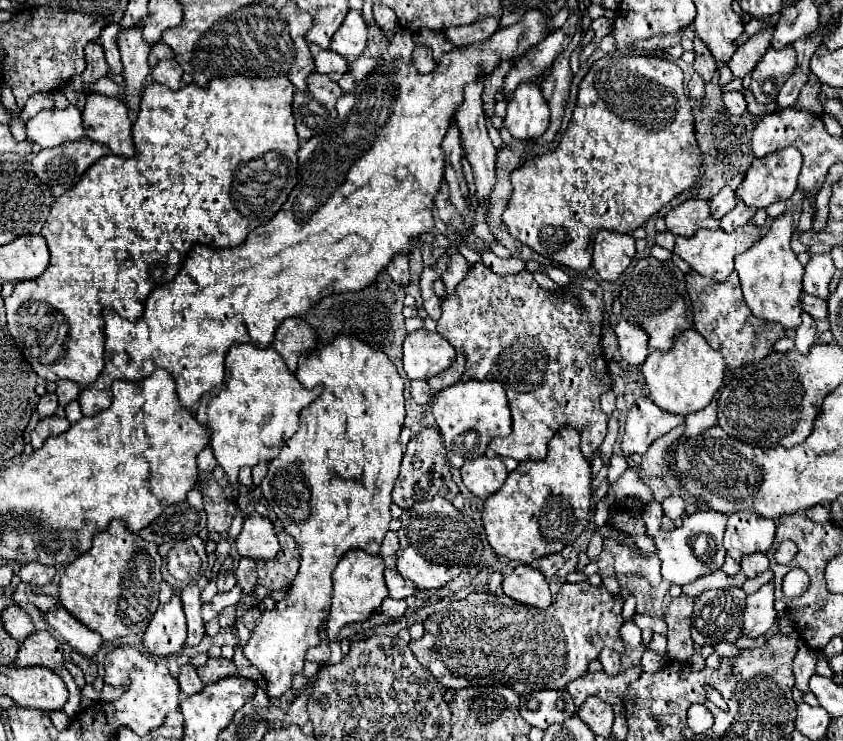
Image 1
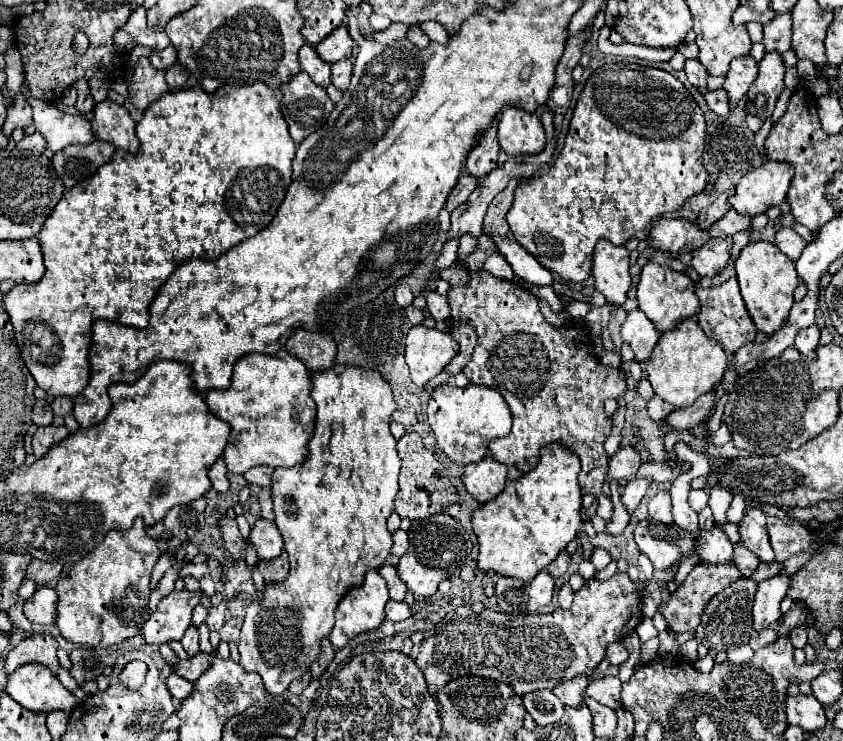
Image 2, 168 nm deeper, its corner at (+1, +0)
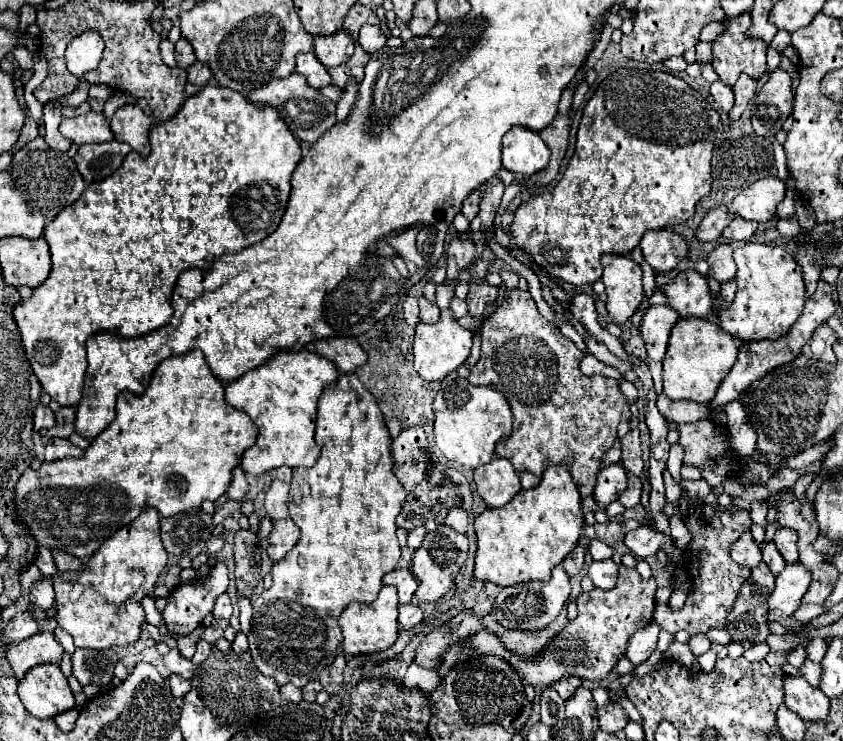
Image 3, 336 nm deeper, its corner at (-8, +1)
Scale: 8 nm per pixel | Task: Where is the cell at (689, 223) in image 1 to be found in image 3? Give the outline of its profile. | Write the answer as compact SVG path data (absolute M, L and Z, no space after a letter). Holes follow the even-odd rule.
M670 228L650 230L640 242L644 260L654 268L654 272L668 272L676 268L688 256L688 242L684 236L672 232Z

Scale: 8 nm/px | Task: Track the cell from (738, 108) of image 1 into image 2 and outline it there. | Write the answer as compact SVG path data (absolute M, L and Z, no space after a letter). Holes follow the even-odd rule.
M725 89L707 91L707 93L705 93L705 101L707 101L709 109L715 111L717 115L721 115L721 117L729 115L729 103L727 103L727 97L725 97Z

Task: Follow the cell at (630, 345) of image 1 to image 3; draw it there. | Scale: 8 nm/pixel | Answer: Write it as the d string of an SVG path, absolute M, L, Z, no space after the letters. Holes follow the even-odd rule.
M650 306L640 322L640 334L646 344L646 352L652 360L660 362L664 358L670 330L678 322L678 314L670 306Z

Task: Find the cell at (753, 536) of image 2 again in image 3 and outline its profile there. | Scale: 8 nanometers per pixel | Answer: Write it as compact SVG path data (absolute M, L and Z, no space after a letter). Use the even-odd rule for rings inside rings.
M766 542L766 544L764 544L762 560L770 566L770 570L772 570L774 574L782 572L782 568L786 566L786 560L784 560L784 558L782 558L782 554L774 548L774 542Z

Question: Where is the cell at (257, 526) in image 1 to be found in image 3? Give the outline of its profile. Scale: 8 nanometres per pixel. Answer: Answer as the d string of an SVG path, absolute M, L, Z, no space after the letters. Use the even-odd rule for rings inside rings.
M290 518L284 520L276 520L274 528L268 536L268 556L272 562L280 562L298 542L300 538L300 530L296 528L296 524Z

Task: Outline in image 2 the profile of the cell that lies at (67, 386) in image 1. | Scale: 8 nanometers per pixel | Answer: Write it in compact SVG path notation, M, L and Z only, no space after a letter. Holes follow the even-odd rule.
M55 397L53 403L51 403L51 409L53 409L53 415L69 415L71 409L73 409L73 401L69 397Z

